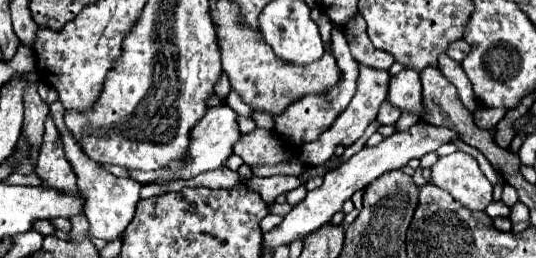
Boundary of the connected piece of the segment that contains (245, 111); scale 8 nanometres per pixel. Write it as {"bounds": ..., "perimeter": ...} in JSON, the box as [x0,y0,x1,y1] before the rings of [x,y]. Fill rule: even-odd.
{"bounds":[225,89,254,118],"perimeter":[[[231,89],[229,95],[226,97],[225,102],[229,105],[238,115],[252,118],[254,111],[245,104],[239,95]]]}

